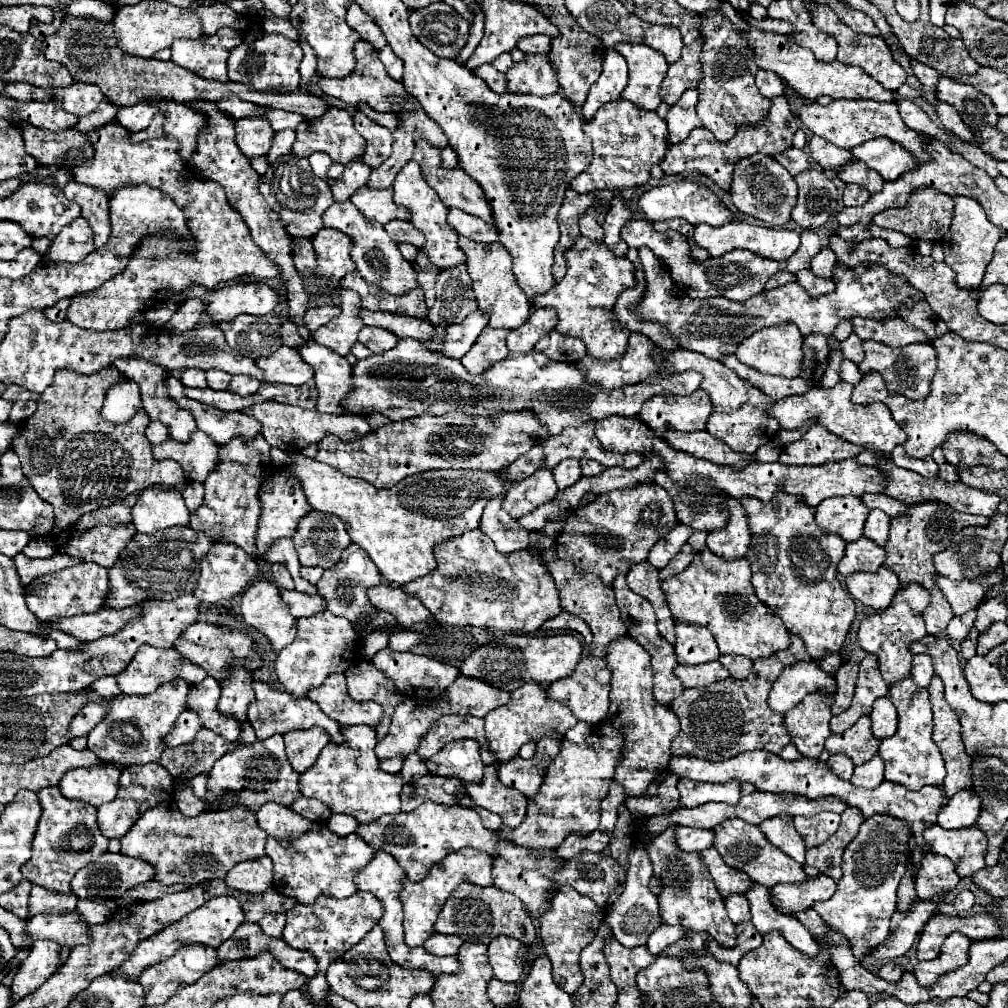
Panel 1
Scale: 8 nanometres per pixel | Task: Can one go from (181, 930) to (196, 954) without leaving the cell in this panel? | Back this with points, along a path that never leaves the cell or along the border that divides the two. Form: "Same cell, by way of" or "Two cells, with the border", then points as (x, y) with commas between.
Two cells, with the border (138, 981), (138, 977), (144, 972), (144, 969), (155, 965), (158, 961), (172, 957), (184, 945), (200, 944), (217, 948)

